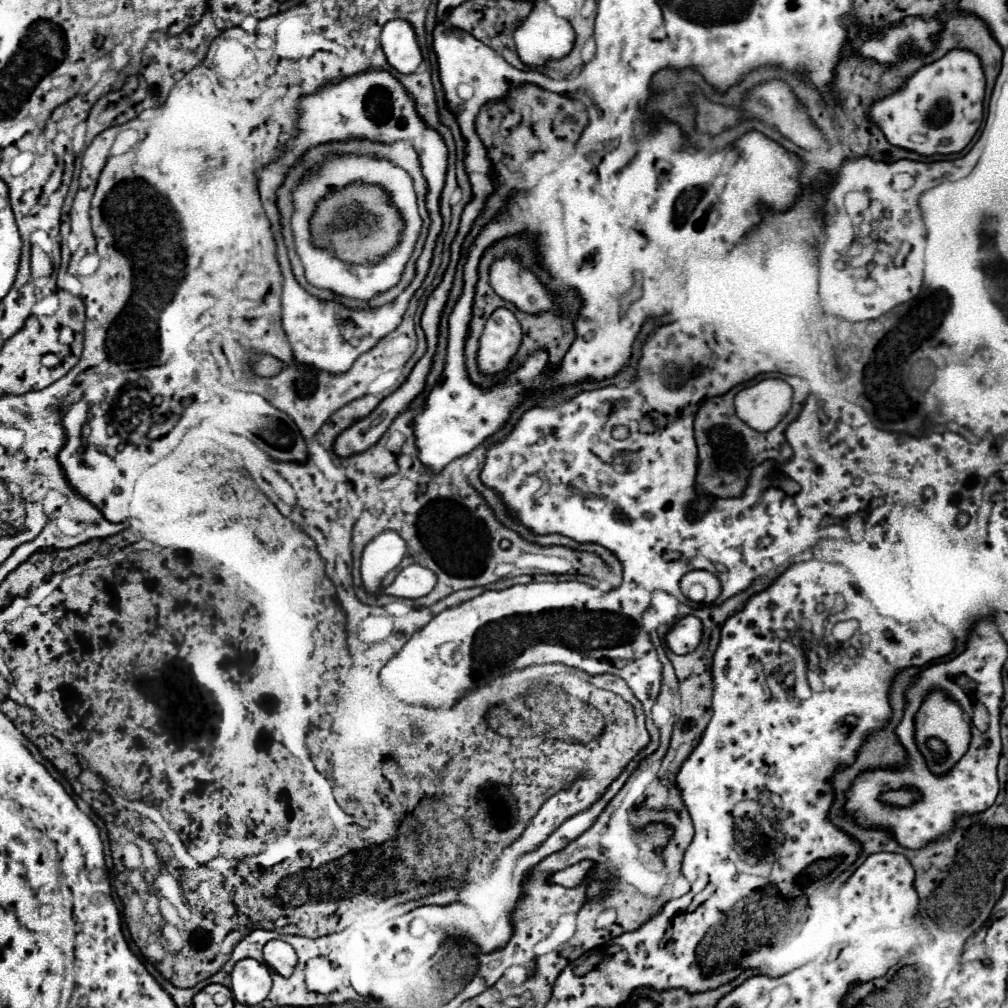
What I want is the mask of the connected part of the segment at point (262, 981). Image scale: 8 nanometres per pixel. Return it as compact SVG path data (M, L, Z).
M240 960L232 970L232 992L236 1002L254 1006L262 1002L272 988L270 968L258 960Z

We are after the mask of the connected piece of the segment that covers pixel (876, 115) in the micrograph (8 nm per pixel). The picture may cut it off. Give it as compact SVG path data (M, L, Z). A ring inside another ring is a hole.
M954 48L944 58L924 64L902 88L874 102L868 110L870 120L884 132L892 146L922 154L958 154L978 132L984 118L986 78L980 56L972 50Z

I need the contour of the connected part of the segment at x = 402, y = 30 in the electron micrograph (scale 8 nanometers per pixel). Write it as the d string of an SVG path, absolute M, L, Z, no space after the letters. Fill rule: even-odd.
M390 20L382 30L382 50L388 64L400 74L416 72L422 54L416 42L414 28L406 20Z

